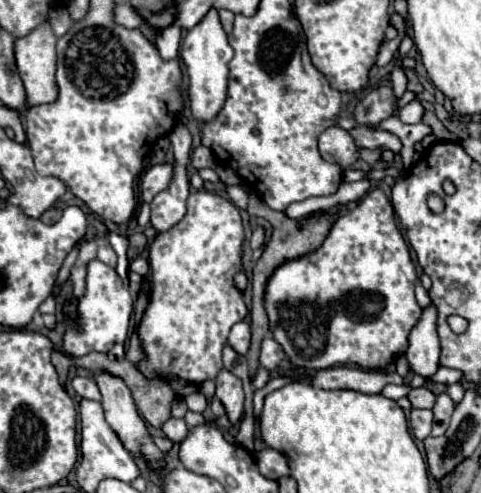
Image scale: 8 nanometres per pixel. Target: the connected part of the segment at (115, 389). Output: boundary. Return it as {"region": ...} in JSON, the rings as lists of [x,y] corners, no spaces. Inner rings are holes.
{"region":[[[107,371],[95,373],[95,375],[93,375],[93,381],[97,383],[97,387],[99,387],[99,391],[101,391],[101,397],[103,397],[101,403],[103,403],[103,409],[105,409],[105,419],[107,419],[107,423],[113,427],[113,431],[119,435],[119,439],[121,439],[123,445],[125,445],[125,449],[127,449],[129,453],[133,453],[135,457],[143,455],[143,457],[147,459],[147,465],[149,465],[151,469],[161,467],[161,465],[163,465],[163,461],[161,461],[163,453],[161,453],[161,451],[155,447],[155,443],[151,441],[151,435],[149,435],[149,431],[147,431],[143,419],[139,417],[139,411],[137,411],[137,407],[135,407],[135,403],[133,403],[133,397],[131,397],[131,391],[129,391],[127,383],[125,383],[121,377],[111,375],[111,373],[107,373]]]}

